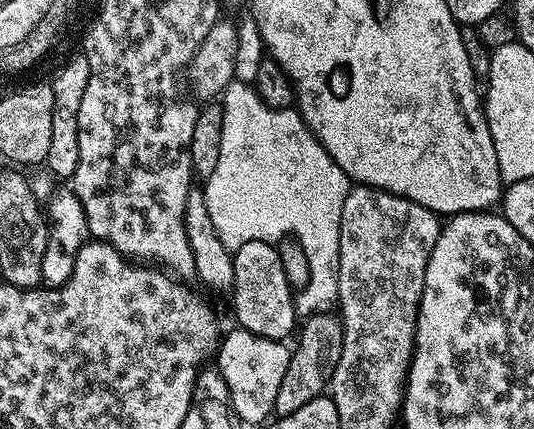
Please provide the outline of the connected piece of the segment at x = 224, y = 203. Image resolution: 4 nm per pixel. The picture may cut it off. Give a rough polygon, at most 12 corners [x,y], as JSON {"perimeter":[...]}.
{"perimeter":[[232,81],[204,182],[231,250],[295,236],[294,311],[338,303],[350,177],[293,107]]}

